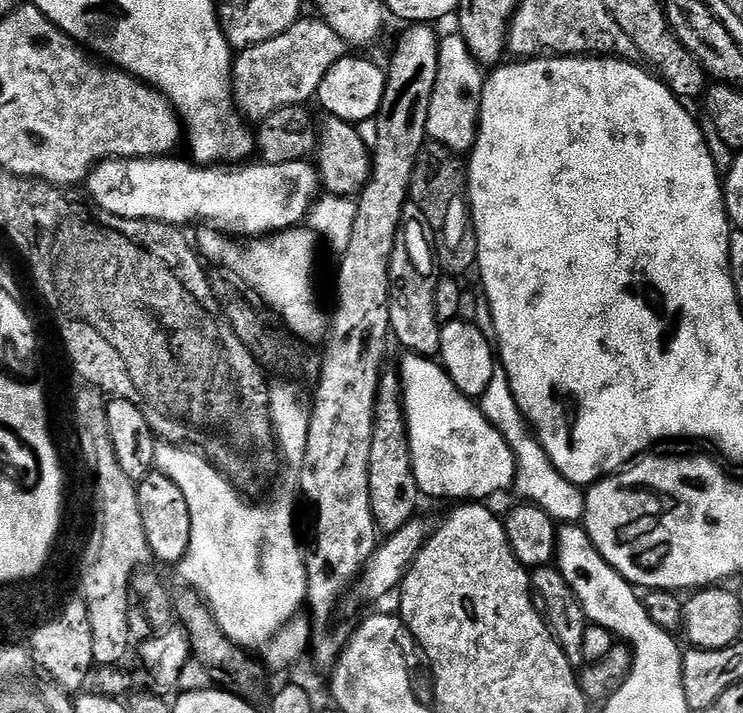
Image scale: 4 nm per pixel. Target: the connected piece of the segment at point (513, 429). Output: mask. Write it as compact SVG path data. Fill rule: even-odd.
M498 366L490 378L490 386L486 386L483 396L478 400L484 417L495 426L506 438L506 442L512 447L512 452L516 456L516 479L514 488L521 492L525 501L535 502L541 506L548 504L561 504L568 508L572 504L578 492L577 485L570 483L560 471L552 464L552 460L546 454L546 450L540 445L539 439L534 435L524 415L520 412L518 402L512 393L512 384L508 380L508 375L503 366Z

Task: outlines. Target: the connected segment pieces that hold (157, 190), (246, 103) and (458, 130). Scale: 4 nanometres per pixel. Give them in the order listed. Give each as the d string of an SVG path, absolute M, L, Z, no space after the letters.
M145 158L143 160L106 160L92 169L86 189L104 212L127 222L155 222L160 226L204 224L209 229L233 238L264 238L295 229L305 223L322 192L320 174L308 160L281 164L249 163L247 166L193 166L176 158Z
M301 18L294 26L290 26L290 30L286 30L286 34L278 34L278 38L270 38L270 42L245 48L235 57L232 66L232 94L241 117L248 119L249 116L253 122L259 122L283 108L307 105L307 100L311 96L313 99L319 93L322 78L326 78L330 66L344 59L346 45L342 38L338 38L338 34L334 34L334 30L330 30L330 26L324 23L323 19L315 19Z
M459 34L444 36L440 41L438 78L431 95L427 114L427 137L453 154L469 153L476 140L484 76L481 67L472 60L465 40Z

